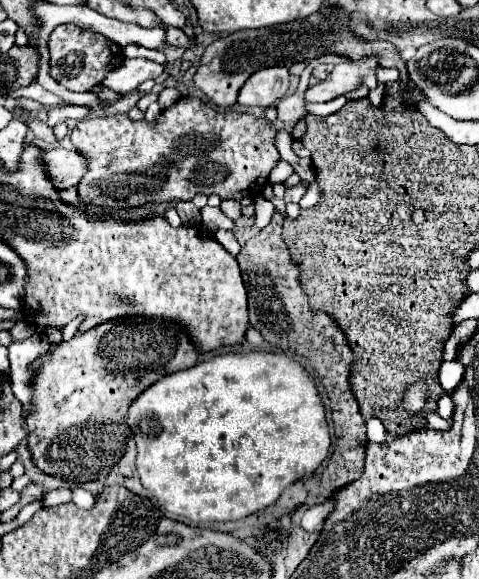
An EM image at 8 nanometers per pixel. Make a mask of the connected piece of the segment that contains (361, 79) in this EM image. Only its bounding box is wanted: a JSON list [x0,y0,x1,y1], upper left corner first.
[305,56,379,102]

